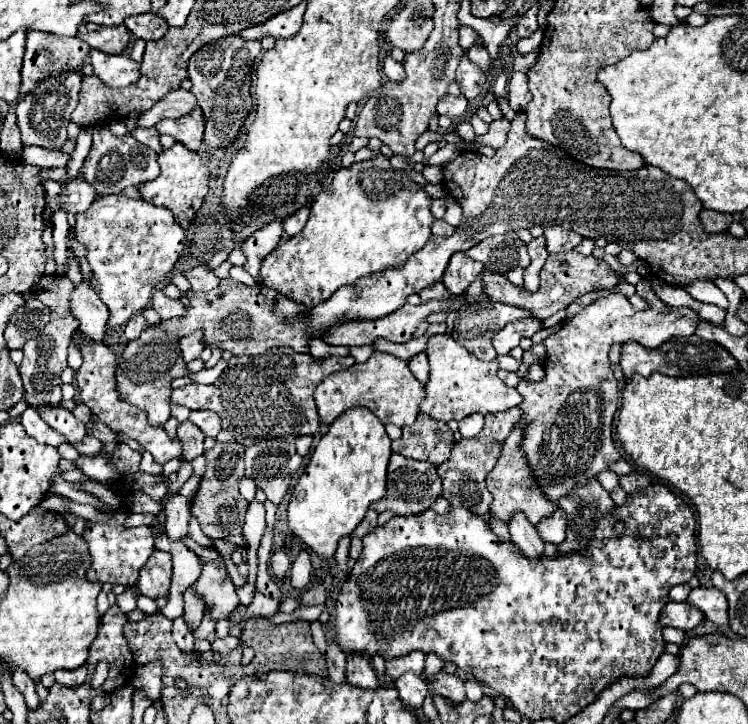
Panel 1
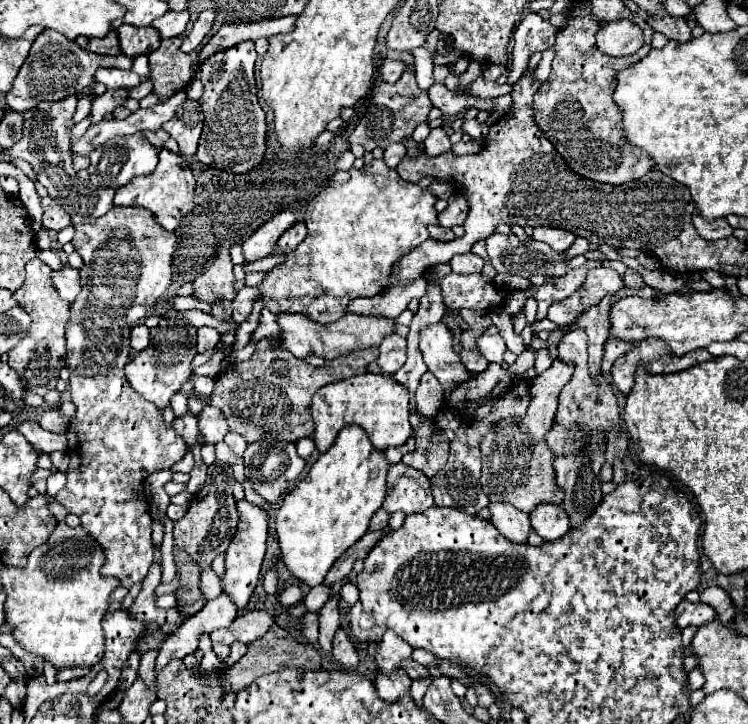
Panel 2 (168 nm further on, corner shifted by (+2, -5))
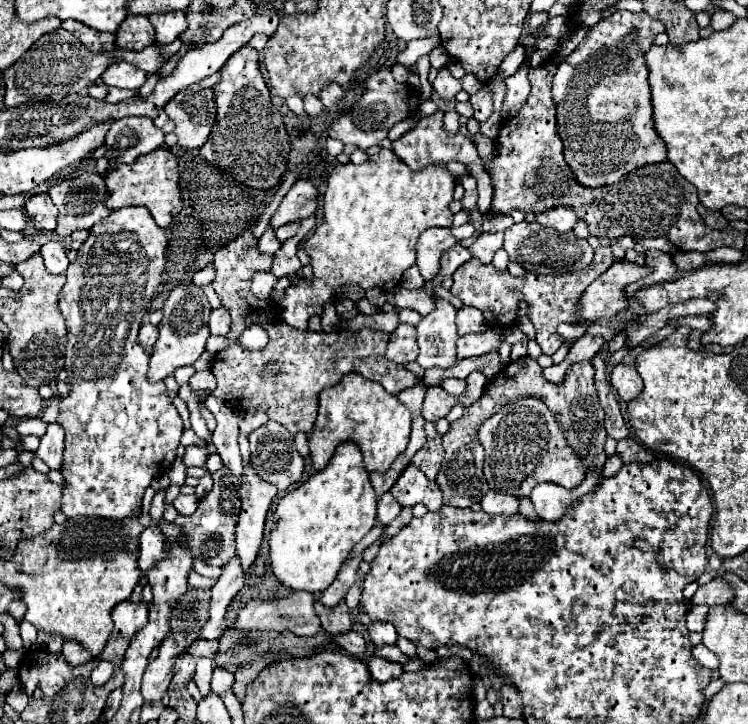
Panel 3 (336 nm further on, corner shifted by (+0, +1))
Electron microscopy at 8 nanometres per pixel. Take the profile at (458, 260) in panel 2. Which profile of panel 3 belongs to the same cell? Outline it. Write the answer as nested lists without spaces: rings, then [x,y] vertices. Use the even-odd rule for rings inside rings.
[[[496,232],[496,234],[482,234],[468,250],[474,258],[478,258],[480,262],[484,264],[490,264],[492,262],[492,256],[496,254],[496,250],[502,248],[502,242],[504,242],[504,234],[502,232]]]

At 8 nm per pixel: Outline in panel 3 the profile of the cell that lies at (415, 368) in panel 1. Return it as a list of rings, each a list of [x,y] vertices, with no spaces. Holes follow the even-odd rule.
[[[428,386],[424,404],[422,404],[422,416],[430,422],[438,422],[440,418],[444,418],[450,412],[450,408],[454,404],[458,404],[458,400],[454,400],[450,394],[446,394],[446,390],[442,386]]]

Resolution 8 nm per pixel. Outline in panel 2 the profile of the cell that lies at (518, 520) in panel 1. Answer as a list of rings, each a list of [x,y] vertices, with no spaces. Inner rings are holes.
[[[490,502],[488,510],[490,510],[490,522],[502,536],[518,544],[526,542],[530,532],[530,520],[526,512],[502,502]]]

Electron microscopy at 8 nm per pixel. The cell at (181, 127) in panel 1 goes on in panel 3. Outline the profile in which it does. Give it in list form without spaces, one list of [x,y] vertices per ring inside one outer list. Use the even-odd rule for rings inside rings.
[[[192,84],[180,94],[176,94],[166,106],[164,112],[174,120],[178,136],[178,144],[186,150],[200,148],[216,118],[216,106],[212,98],[212,88],[200,88],[200,84]]]

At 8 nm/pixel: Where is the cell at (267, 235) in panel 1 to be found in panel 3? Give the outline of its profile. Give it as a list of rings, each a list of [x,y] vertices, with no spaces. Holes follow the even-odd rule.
[[[298,180],[284,196],[278,210],[274,212],[268,228],[278,230],[288,222],[304,220],[316,212],[316,206],[318,206],[318,190],[308,180]]]

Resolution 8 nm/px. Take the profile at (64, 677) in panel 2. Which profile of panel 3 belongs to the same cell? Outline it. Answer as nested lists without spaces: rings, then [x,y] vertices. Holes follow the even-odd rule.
[[[64,642],[64,658],[68,662],[68,666],[82,666],[94,660],[92,654],[88,654],[88,650],[84,650],[78,642]]]

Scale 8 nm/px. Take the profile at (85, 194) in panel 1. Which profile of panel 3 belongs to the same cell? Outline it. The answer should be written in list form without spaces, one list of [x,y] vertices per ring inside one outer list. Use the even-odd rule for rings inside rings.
[[[36,194],[32,196],[26,206],[24,206],[26,214],[30,216],[30,224],[38,230],[54,230],[56,228],[56,216],[58,216],[58,210],[56,206],[52,204],[50,196],[48,194]]]

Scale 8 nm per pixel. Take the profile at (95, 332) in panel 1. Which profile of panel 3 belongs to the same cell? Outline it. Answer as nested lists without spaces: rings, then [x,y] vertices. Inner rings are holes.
[[[50,240],[46,242],[42,248],[40,248],[40,254],[44,258],[44,264],[46,264],[46,270],[50,274],[62,274],[70,260],[66,258],[66,248],[64,248],[64,242],[60,240]]]

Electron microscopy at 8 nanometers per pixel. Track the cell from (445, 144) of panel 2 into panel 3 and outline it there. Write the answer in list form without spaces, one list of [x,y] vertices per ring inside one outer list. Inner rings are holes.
[[[448,110],[444,114],[444,132],[446,134],[456,134],[460,128],[460,116],[454,110]]]

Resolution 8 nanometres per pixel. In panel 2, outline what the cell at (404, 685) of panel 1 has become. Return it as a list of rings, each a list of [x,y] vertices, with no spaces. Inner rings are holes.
[[[404,670],[394,672],[394,676],[386,676],[384,672],[378,672],[376,680],[374,680],[378,696],[386,702],[396,702],[400,698],[400,694],[404,694],[410,688],[410,684],[412,684],[412,680]]]

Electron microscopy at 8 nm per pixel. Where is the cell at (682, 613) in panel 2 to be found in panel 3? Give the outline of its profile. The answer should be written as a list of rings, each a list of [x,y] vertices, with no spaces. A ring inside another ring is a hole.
[[[716,576],[710,584],[700,586],[698,592],[692,596],[690,604],[692,606],[720,606],[732,600],[732,594],[728,590],[728,586],[724,586],[724,582],[720,582],[720,576]]]

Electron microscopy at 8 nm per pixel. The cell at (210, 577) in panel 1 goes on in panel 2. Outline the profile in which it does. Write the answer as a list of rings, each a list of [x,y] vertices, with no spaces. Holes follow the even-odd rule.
[[[248,500],[238,502],[238,514],[240,514],[238,530],[234,534],[232,544],[226,550],[226,576],[222,580],[222,588],[224,588],[224,592],[228,592],[232,596],[234,604],[238,608],[244,608],[248,604],[254,588],[256,588],[260,566],[264,560],[266,536],[268,536],[268,516],[260,506],[250,504]]]

